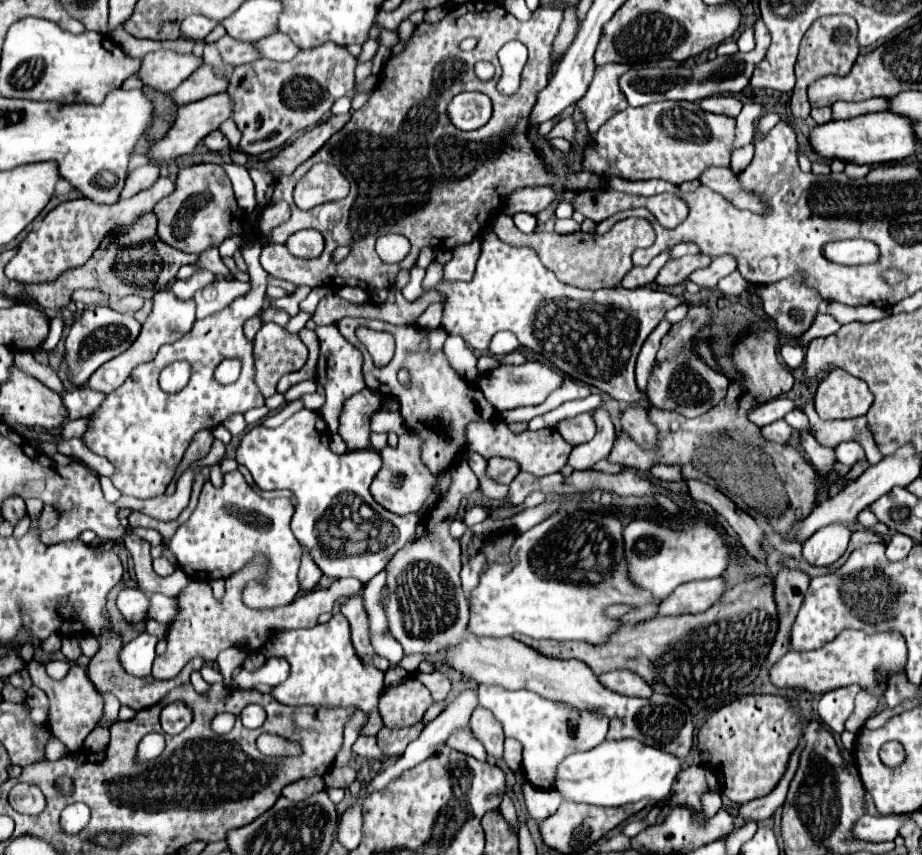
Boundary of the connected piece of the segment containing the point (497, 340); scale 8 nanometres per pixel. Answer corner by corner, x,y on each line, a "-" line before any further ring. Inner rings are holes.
500,331
494,335
494,339
490,341
490,347
488,347
488,353
498,357
498,355
506,355
506,353
512,353
520,347
518,339
514,339
514,335
506,333
506,331

